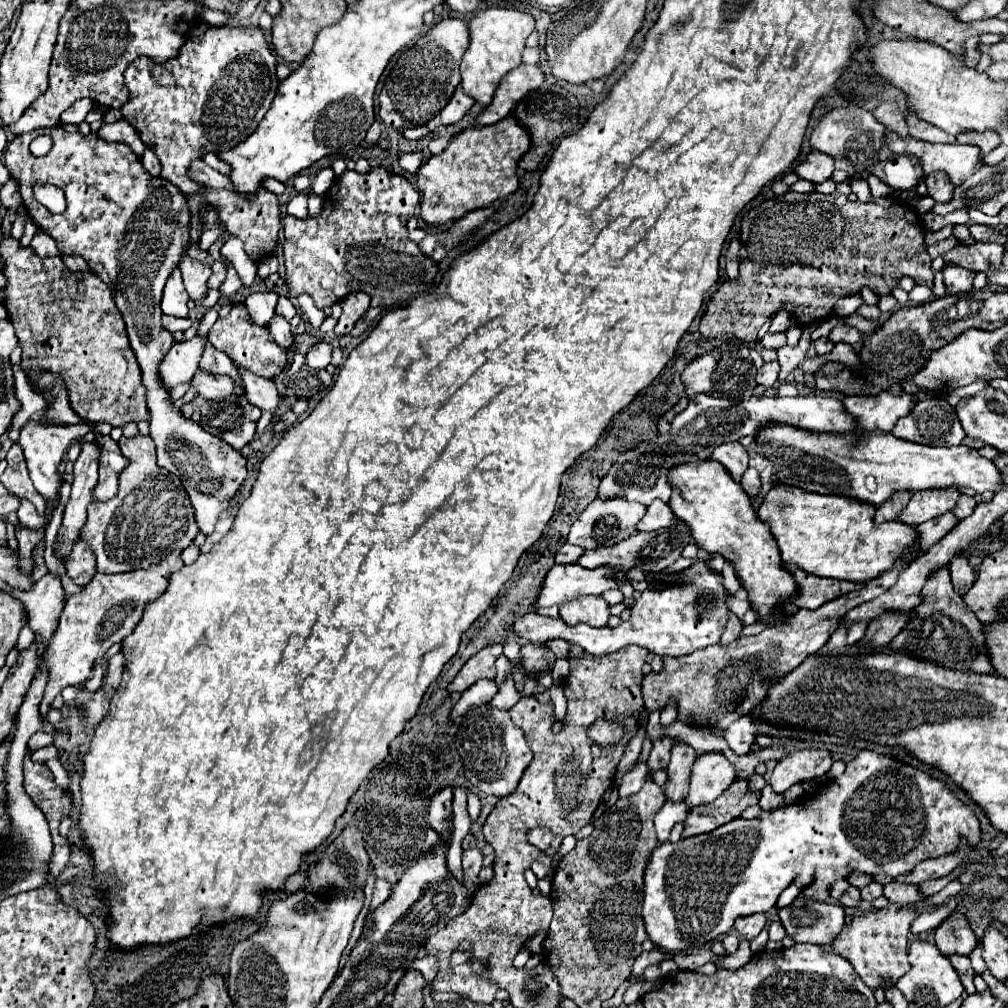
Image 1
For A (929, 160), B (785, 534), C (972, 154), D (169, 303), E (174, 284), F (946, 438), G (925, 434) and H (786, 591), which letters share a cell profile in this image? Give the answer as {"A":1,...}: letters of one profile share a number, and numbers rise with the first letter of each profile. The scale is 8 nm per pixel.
{"A":1,"B":2,"C":1,"D":3,"E":3,"F":4,"G":4,"H":5}

